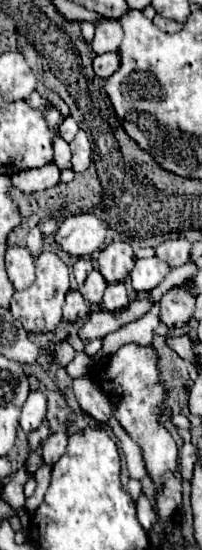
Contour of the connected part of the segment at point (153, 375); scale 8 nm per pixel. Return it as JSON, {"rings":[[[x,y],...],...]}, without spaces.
{"rings":[[[128,343],[120,347],[112,357],[108,357],[106,363],[90,363],[86,377],[90,377],[108,397],[116,399],[116,419],[122,423],[128,435],[142,447],[144,461],[152,481],[166,491],[166,493],[158,493],[156,509],[158,509],[158,517],[170,523],[172,515],[182,507],[182,491],[180,491],[182,483],[176,477],[176,469],[178,469],[176,441],[172,439],[170,431],[160,423],[164,415],[166,387],[160,381],[156,349],[152,345],[144,347],[138,343]]]}

